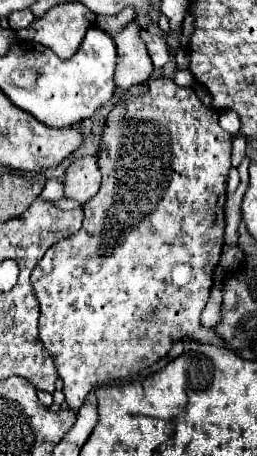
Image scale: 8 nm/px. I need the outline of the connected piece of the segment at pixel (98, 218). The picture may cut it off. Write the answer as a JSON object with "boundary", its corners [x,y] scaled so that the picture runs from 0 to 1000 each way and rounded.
{"boundary":[[[615,169],[599,178],[576,178],[584,204],[545,217],[506,217],[490,226],[459,226],[428,252],[420,252],[420,279],[397,292],[397,336],[381,344],[381,366],[397,379],[397,406],[374,432],[358,432],[327,450],[327,489],[311,507],[265,524],[241,524],[233,533],[202,537],[171,564],[148,572],[148,581],[125,594],[117,625],[156,669],[156,748],[187,765],[187,774],[210,787],[210,800],[226,809],[226,822],[249,836],[249,866],[265,893],[304,906],[311,893],[335,884],[342,866],[374,857],[381,849],[420,844],[420,836],[451,831],[521,831],[560,809],[591,805],[623,787],[638,787],[669,761],[669,748],[739,739],[770,757],[809,752],[840,761],[887,761],[856,735],[840,735],[833,721],[802,721],[778,708],[786,678],[817,651],[817,634],[833,621],[833,590],[856,572],[856,555],[872,542],[872,445],[879,445],[879,393],[895,371],[895,331],[903,331],[903,296],[864,287],[848,274],[848,248],[817,235],[802,235],[770,208],[739,191],[693,191],[669,173]]]}

